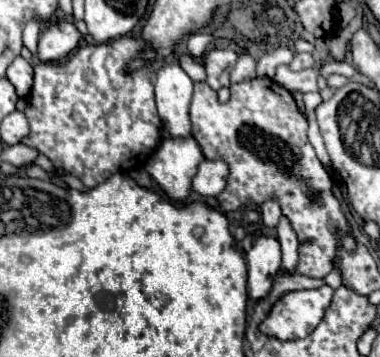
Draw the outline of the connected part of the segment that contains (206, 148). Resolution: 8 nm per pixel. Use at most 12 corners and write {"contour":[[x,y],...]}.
{"contour":[[197,81],[191,135],[229,163],[221,211],[275,195],[323,279],[347,219],[293,95]]}

